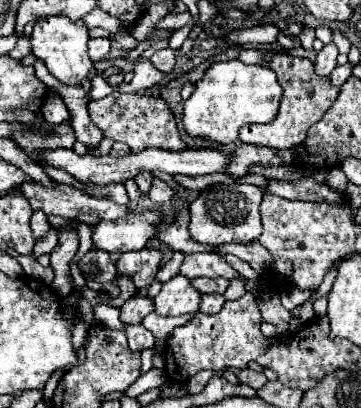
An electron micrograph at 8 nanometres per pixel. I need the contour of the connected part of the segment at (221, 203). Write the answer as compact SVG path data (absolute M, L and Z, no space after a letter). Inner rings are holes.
M212 184L200 192L200 196L190 204L190 236L196 242L202 244L212 244L212 246L222 246L230 242L252 242L260 236L262 232L262 222L260 222L260 200L262 200L262 190L252 184Z

